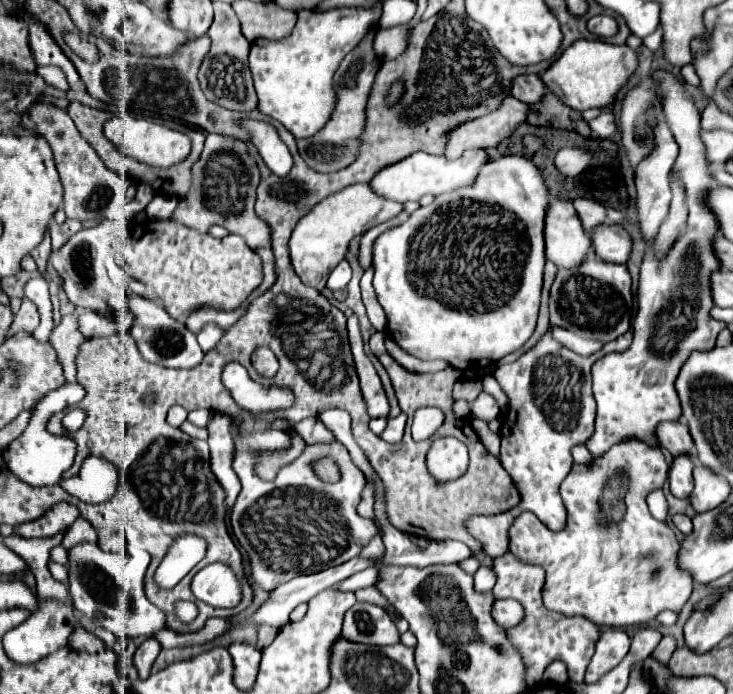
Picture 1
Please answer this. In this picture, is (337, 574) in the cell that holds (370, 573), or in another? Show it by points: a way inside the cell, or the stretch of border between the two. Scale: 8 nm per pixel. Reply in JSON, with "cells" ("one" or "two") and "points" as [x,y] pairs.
{"cells":"two","points":[[333,589],[340,582],[352,577],[352,574],[376,566]]}

